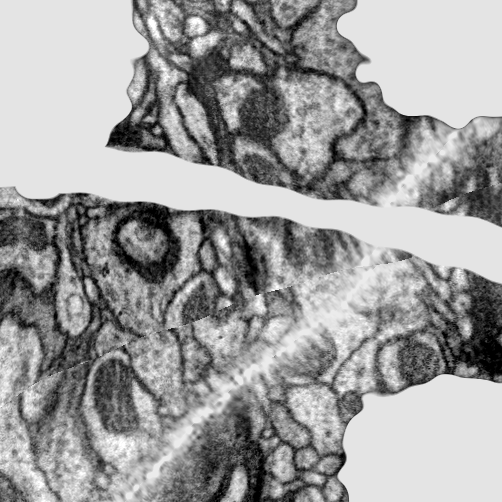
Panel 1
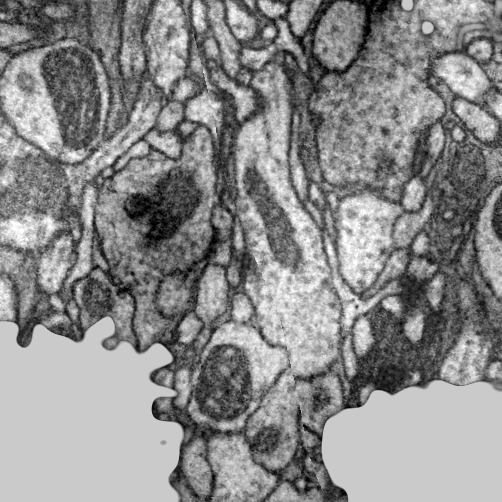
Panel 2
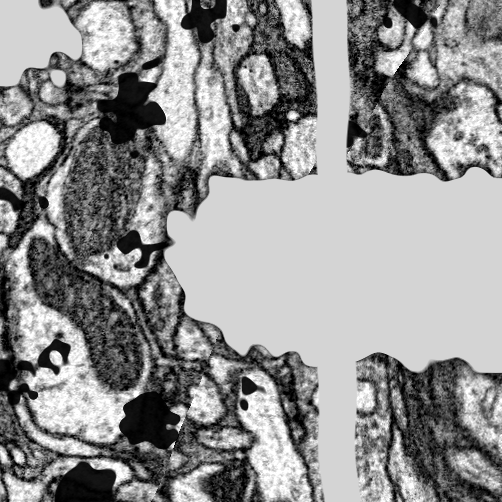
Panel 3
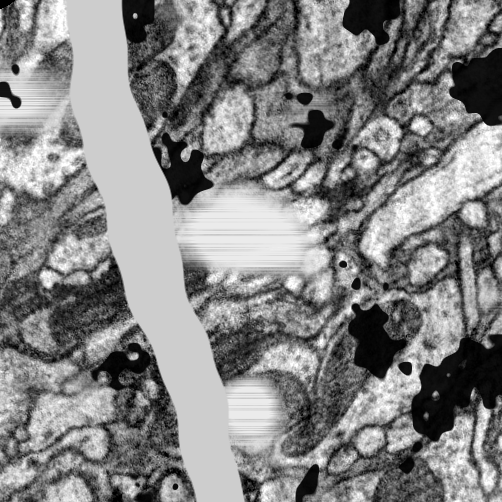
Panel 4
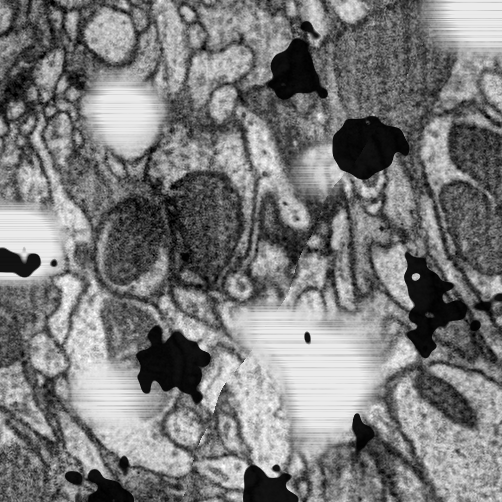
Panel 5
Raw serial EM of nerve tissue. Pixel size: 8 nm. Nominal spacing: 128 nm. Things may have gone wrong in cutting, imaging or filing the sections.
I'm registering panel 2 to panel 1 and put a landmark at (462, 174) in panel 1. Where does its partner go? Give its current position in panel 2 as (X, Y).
(420, 252)

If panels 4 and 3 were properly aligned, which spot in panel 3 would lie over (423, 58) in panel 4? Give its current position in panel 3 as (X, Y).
(413, 475)

